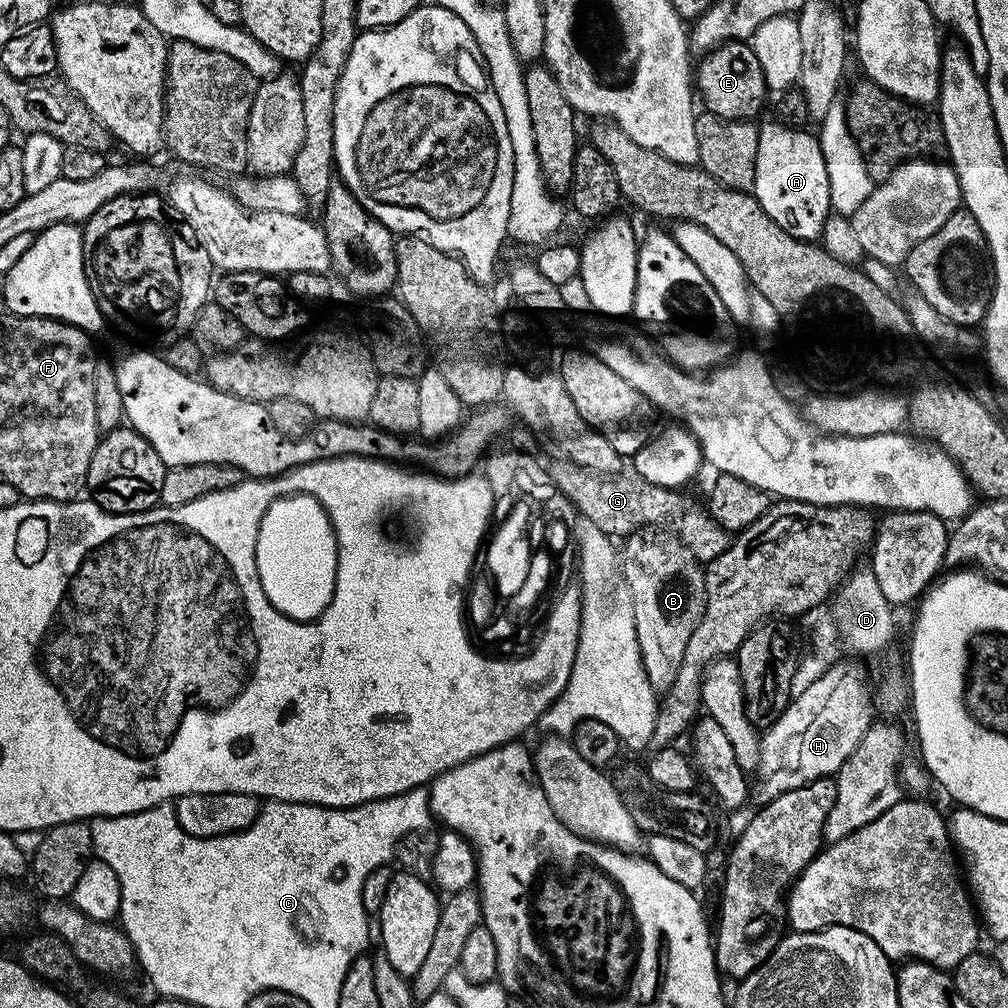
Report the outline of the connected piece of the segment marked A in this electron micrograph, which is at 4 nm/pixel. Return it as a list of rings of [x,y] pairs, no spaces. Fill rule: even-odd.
[[[774,118],[759,125],[752,195],[763,212],[784,232],[799,240],[814,242],[823,235],[826,218],[832,212],[832,199],[819,137],[809,132],[792,128]]]

